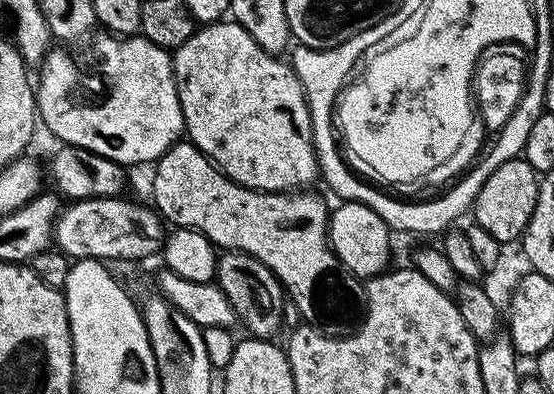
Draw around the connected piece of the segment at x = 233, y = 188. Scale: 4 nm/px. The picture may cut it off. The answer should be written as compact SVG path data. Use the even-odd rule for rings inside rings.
M179 141L173 147L168 148L164 154L153 164L154 170L154 201L153 206L158 214L167 224L173 225L175 228L190 227L194 231L204 233L204 237L208 237L215 248L225 249L228 251L243 251L252 257L256 257L264 265L268 265L268 269L272 269L272 273L282 282L282 290L288 296L289 302L303 315L305 322L309 326L317 327L319 331L323 331L325 335L351 335L353 331L358 330L362 324L362 318L366 316L366 297L364 294L363 280L357 279L346 266L336 257L336 253L330 247L330 239L326 236L326 228L330 226L330 211L326 203L318 195L313 195L313 190L299 189L297 191L254 191L251 187L242 187L236 181L232 181L224 174L219 167L215 167L210 162L210 158L204 154L198 147L189 141Z

